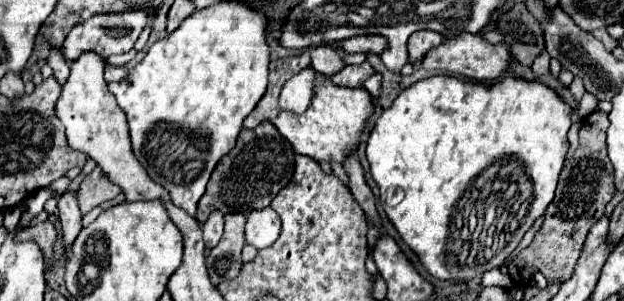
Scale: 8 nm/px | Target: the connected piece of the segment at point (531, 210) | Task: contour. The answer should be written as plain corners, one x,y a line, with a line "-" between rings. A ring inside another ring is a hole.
448,75
428,77
428,79
422,79
422,81
406,87
394,99
394,103
382,111
382,115
378,117
378,121
370,133
368,145
366,145
366,159
370,163
370,173
380,189
380,205
386,211
390,223
396,227
396,231
400,233
404,243
418,255
420,263
432,277
436,277
440,281
452,281
452,283
462,283
462,281
482,277
486,271
500,267
504,263
504,259
508,257
508,253
522,241
524,233
534,225
534,221
544,215
548,203
554,199
558,175
562,171
564,157
568,153
566,133
572,125
570,111
572,111
570,105
566,105
550,87
546,87
538,81
530,83
524,79
506,77
500,83
484,85
484,83
462,81
458,77
448,77

